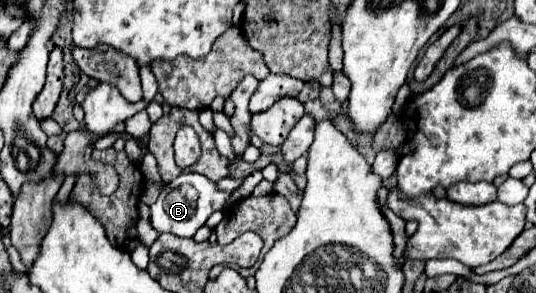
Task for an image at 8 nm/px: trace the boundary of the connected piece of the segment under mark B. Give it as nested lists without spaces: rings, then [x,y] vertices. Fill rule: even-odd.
[[[182,173],[172,183],[168,183],[158,201],[150,207],[150,221],[158,233],[174,233],[178,237],[194,237],[194,233],[206,223],[206,219],[226,205],[230,193],[216,189],[216,183],[206,179],[200,173]]]

